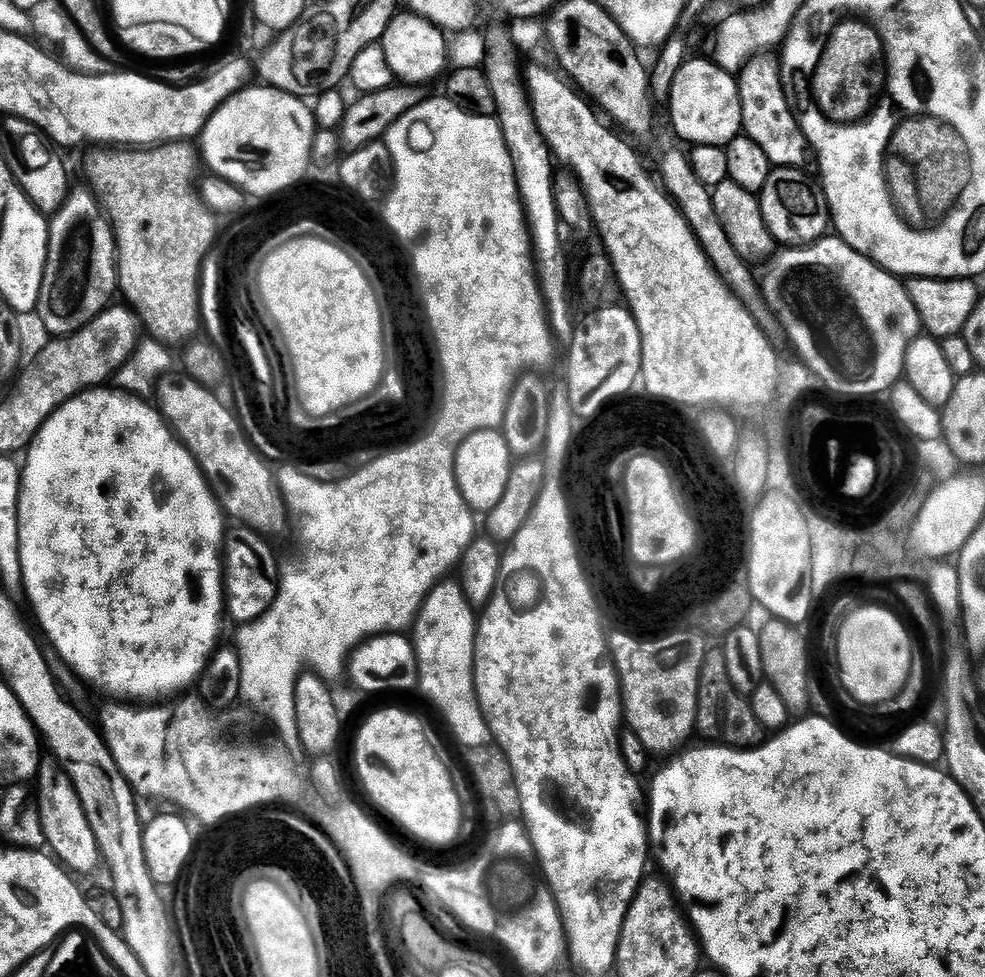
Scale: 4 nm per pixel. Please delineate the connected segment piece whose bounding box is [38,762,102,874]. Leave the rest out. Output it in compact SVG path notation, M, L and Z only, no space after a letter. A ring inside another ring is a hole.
M41 763L38 773L40 792L38 788L38 803L40 817L44 823L44 831L48 833L49 841L72 840L79 832L84 835L84 844L60 844L54 851L55 859L59 860L65 868L73 873L88 872L91 868L101 867L102 857L100 848L96 845L94 830L88 828L88 819L82 810L82 802L72 785L72 779L66 775L55 763ZM53 764L53 765L52 765ZM56 767L56 768L55 768Z

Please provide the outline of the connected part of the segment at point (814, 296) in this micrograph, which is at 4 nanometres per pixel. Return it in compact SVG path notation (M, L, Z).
M835 234L825 235L814 244L783 249L770 263L760 282L761 292L804 364L812 364L850 398L879 397L879 392L887 393L904 376L906 350L922 329L918 310L914 310L901 277L879 268L869 256L863 256Z

